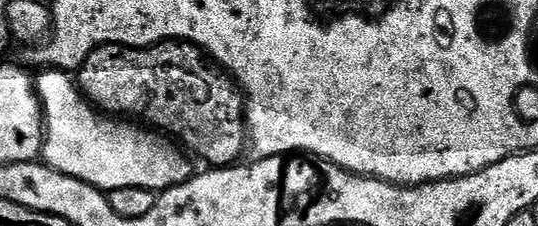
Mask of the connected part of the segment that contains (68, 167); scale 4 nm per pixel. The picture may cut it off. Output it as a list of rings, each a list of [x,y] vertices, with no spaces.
[[[46,69],[41,73],[36,86],[46,124],[42,155],[49,166],[107,193],[129,187],[161,193],[195,174],[191,156],[165,134],[134,121],[99,113],[67,72]]]

